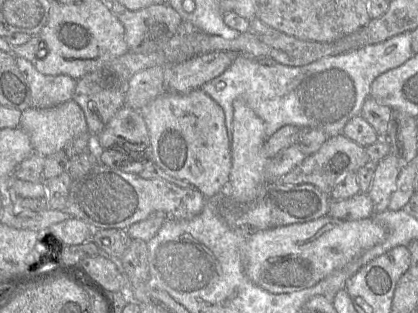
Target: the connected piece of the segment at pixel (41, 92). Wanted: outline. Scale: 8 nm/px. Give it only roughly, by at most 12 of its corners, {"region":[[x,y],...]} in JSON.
{"region":[[23,57],[16,63],[30,88],[32,107],[72,99],[77,80],[44,75]]}

